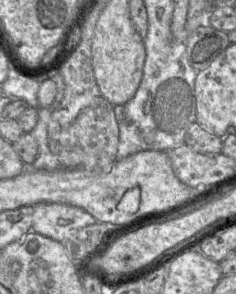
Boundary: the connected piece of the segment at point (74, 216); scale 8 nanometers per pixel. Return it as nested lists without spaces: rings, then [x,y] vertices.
[[[44,202],[33,208],[32,231],[58,242],[97,222],[84,209],[65,203]]]

